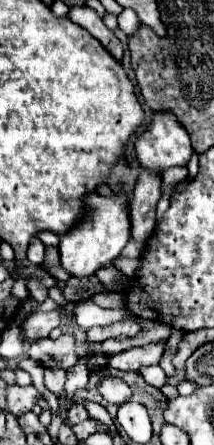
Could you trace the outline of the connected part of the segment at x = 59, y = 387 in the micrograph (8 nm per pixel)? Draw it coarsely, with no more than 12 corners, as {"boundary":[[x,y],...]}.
{"boundary":[[59,368],[44,370],[44,385],[62,397],[67,373]]}

